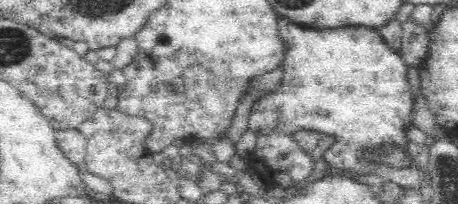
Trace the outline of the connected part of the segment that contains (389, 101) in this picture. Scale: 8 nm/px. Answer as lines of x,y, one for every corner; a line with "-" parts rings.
280,16
277,22
279,26
279,37
283,42
285,48
284,60
281,61
281,68
283,69
284,76
282,76
282,84
271,93
265,94
260,99
255,99
252,106
252,111
249,116
249,128
256,134
256,144
252,152
252,166
254,166
256,174
270,178
275,182
275,186
290,188
291,186
304,181
312,174
314,160
313,158
304,153
302,148
296,143
292,137
294,132
298,130
308,130
308,132
320,132
320,134
328,134
334,138
334,143
323,153
324,160
330,167
338,171
347,170
352,172
355,176
372,175
378,166
385,166
382,157
388,156
392,150
401,150
408,154
408,126
412,126
412,116
414,110
414,96
412,96
412,88
406,78
407,66
404,64
400,54
396,54
386,43
383,42
381,36
376,30
371,28
364,28
363,26
346,26
346,28
334,28
334,30
316,30
314,28
307,28
303,25
290,22
286,17

